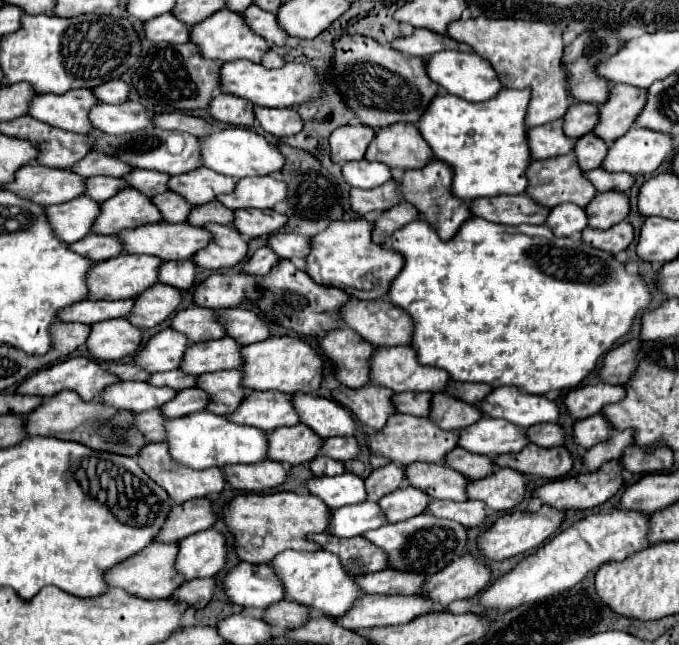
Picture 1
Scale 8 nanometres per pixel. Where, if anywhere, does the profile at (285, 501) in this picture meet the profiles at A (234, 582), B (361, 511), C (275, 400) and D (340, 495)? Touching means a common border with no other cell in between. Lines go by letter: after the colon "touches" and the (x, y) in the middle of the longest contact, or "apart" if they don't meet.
A: touches (254, 563)
B: touches (327, 521)
C: apart
D: touches (320, 498)

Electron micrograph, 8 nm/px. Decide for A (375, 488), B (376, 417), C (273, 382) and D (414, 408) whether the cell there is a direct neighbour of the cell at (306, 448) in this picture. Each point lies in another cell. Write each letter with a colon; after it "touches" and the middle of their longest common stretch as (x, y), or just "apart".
A: apart
B: apart
C: apart
D: apart

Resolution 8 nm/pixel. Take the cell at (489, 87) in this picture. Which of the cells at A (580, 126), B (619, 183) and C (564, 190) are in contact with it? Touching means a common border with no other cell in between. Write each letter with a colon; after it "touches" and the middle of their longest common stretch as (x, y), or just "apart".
A: apart
B: apart
C: apart

